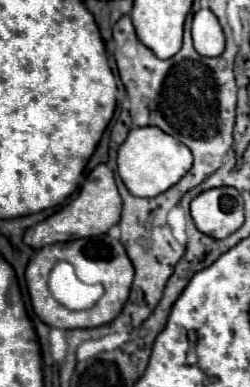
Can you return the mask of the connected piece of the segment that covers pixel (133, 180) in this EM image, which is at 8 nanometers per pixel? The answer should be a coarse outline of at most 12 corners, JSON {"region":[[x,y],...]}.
{"region":[[131,127],[119,177],[137,197],[173,187],[193,165],[159,127]]}

